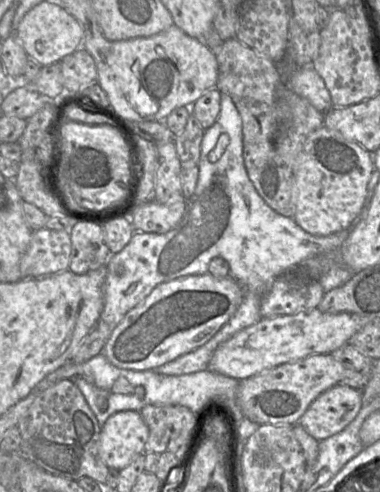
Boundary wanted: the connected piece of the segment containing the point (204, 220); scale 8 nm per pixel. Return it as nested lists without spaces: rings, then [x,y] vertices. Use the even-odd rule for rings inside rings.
[[[221,94],[216,122],[204,131],[198,167],[197,186],[193,195],[186,199],[181,221],[167,233],[134,232],[129,243],[120,252],[112,253],[106,264],[104,305],[97,323],[99,331],[105,334],[105,342],[126,313],[140,304],[157,285],[187,275],[205,274],[215,257],[227,261],[229,275],[241,286],[243,299],[239,308],[209,341],[168,363],[149,369],[164,375],[206,370],[221,343],[260,320],[261,299],[274,281],[286,272],[292,272],[303,261],[329,258],[323,260],[323,273],[318,279],[325,293],[342,286],[355,274],[338,256],[350,229],[329,236],[313,236],[301,229],[293,218],[276,213],[257,193],[244,165],[242,119],[226,94]]]

